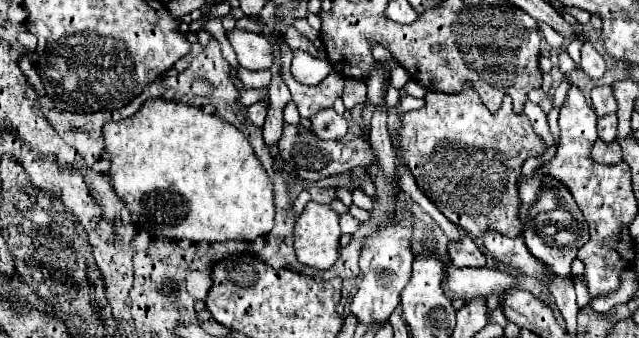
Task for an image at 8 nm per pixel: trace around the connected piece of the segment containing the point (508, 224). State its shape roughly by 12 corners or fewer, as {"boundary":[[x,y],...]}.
{"boundary":[[427,91],[399,149],[469,235],[521,235],[529,119]]}

